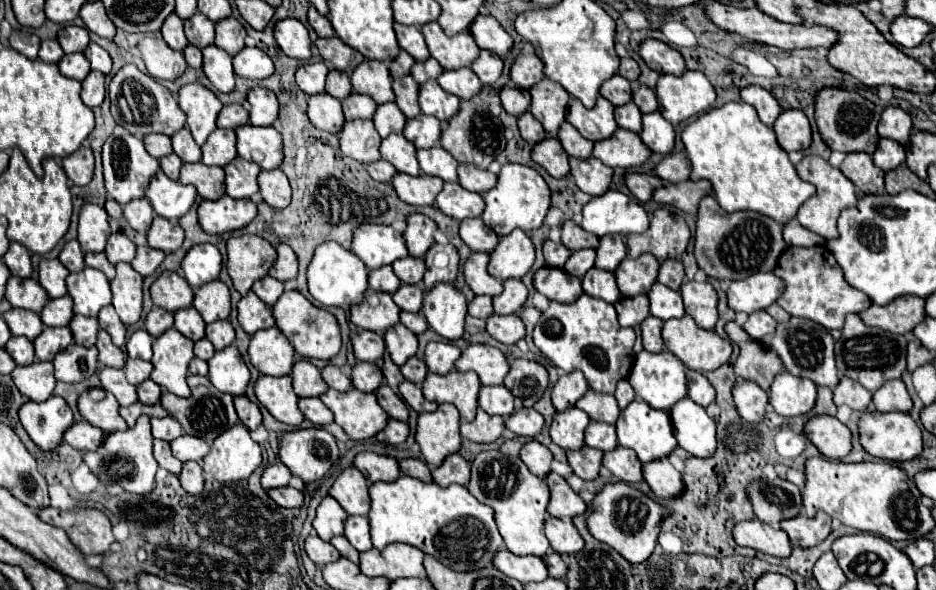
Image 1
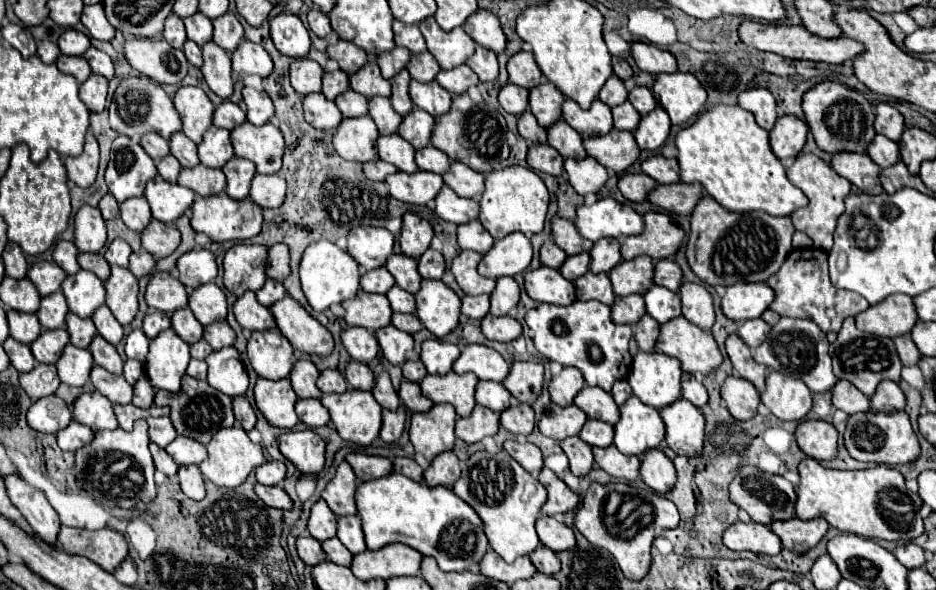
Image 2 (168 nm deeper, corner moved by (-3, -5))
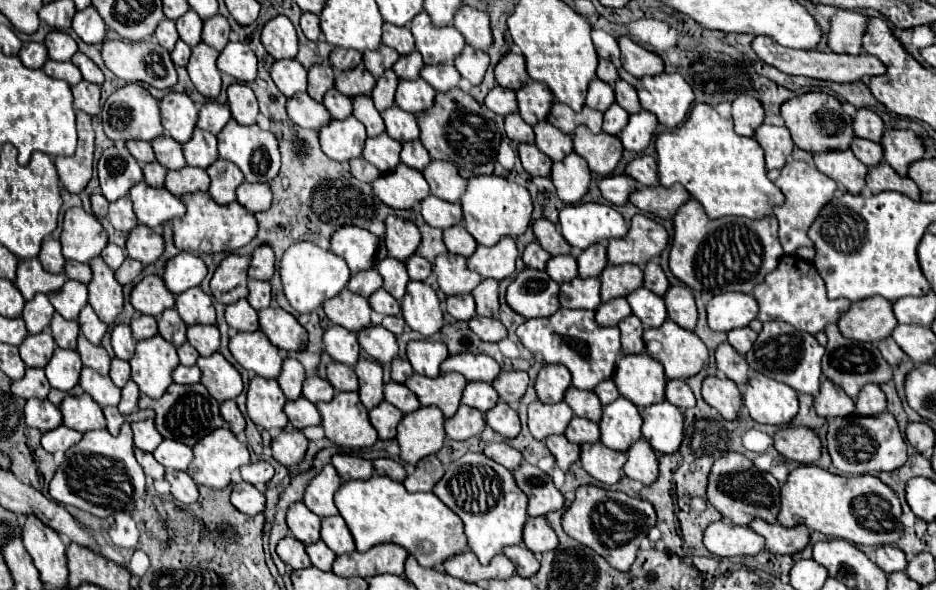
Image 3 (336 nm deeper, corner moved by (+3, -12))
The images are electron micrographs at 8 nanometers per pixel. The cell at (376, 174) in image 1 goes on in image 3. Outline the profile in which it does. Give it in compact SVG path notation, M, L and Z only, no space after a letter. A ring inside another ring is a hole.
M363 158L351 160L351 162L349 162L349 170L351 170L351 174L353 174L357 180L367 182L367 184L373 184L373 180L377 180L379 174L381 174L377 168L373 168L373 166L371 166L367 160L363 160Z

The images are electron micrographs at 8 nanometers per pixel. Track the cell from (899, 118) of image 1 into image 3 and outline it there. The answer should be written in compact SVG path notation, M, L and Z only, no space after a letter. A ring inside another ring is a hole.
M857 108L857 114L853 116L853 132L859 138L867 138L871 142L879 142L883 136L883 120L869 108Z

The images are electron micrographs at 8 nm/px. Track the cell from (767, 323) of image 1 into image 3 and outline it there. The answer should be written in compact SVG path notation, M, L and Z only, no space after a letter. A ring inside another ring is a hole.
M737 328L737 330L729 330L727 332L727 342L741 354L745 356L747 350L753 346L753 342L757 340L757 334L751 328Z

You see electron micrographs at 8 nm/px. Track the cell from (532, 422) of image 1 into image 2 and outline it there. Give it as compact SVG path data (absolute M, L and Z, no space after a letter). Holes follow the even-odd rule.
M529 405L509 407L501 413L501 425L513 435L527 437L535 429L535 413Z

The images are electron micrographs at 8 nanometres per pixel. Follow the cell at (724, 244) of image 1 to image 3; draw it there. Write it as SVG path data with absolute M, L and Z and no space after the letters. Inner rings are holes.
M691 198L687 200L679 210L677 214L673 216L673 228L675 228L675 234L673 234L673 244L671 244L671 252L669 252L669 268L673 272L675 278L679 278L685 286L689 286L691 290L699 290L699 292L711 292L711 294L725 294L725 292L751 292L771 270L777 268L779 264L779 258L783 256L783 248L779 244L779 238L777 238L777 218L775 216L765 216L761 220L751 220L751 218L737 218L737 216L725 216L725 218L717 218L717 220L711 220L705 212L703 212L703 206Z

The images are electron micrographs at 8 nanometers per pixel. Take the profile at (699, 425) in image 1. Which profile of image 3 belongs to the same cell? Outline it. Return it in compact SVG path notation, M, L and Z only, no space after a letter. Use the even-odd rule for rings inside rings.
M665 400L641 408L639 412L643 418L641 434L655 450L663 454L671 454L681 446L683 414L677 410L677 406Z

